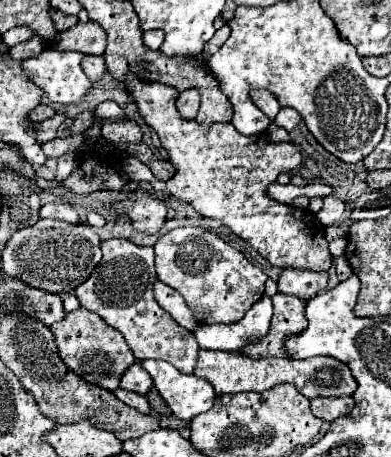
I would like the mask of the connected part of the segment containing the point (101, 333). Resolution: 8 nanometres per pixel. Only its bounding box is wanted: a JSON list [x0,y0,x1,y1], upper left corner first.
[50,309,136,391]

